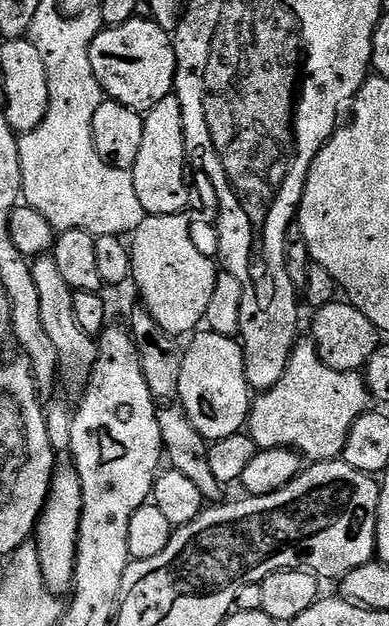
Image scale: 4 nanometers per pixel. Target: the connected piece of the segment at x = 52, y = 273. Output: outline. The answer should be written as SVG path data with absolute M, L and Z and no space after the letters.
M51 254L33 259L31 264L34 273L34 286L38 289L42 325L46 329L47 335L50 336L50 342L58 348L63 382L73 383L77 389L83 388L87 384L88 378L92 376L92 370L98 357L96 339L82 333L82 325L78 325L78 321L74 317L72 287L66 285L58 265L54 265Z

